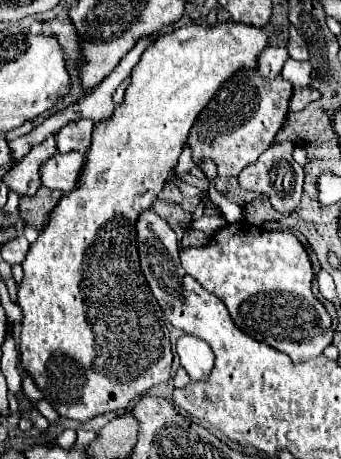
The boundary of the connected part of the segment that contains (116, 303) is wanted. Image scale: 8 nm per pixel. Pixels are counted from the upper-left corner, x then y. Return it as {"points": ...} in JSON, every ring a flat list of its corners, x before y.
{"points":[[217,21,215,25,209,23,193,23,193,25,185,25,181,29,169,31,161,37,155,39,155,43,151,43,145,53,141,55,141,61,137,63,137,67,131,73,131,83,125,91,123,103,115,107,113,115,103,121,103,123,95,123,95,135,91,135,91,147,85,153,85,163,81,169,81,175,77,179,77,187,69,193,65,193,59,203,55,205,55,211,51,211,47,225,39,231,39,237,35,243,31,243,29,253,25,257,23,265,23,279,19,283,19,307,23,309,23,327,21,327,21,365,23,369,35,379,37,387,43,391,43,399,47,399,53,409,67,419,75,419,75,421,89,421,95,415,107,413,107,411,123,411,129,407,129,403,135,401,135,397,139,397,141,393,145,393,147,389,151,389,157,383,167,381,171,375,171,341,169,341,169,329,167,329,167,321,163,317,163,311,157,303,157,299,151,295,145,275,141,271,139,265,139,251,137,251,137,231,135,231,135,223,139,219,139,215,145,209,151,209,159,191,163,189,165,181,169,179,169,175,173,173,173,169,177,167,177,159,183,151,183,143,187,141,189,129,193,127,197,115,203,111,203,107,207,107,207,103,211,101,211,97,215,97,219,93,219,87,223,87,223,83,227,83,227,79,231,79,235,73,245,71,245,69,257,69,259,67,259,55,263,53,263,49,269,45,269,37,277,33,271,27,247,27,245,23,235,23,235,21]]}

